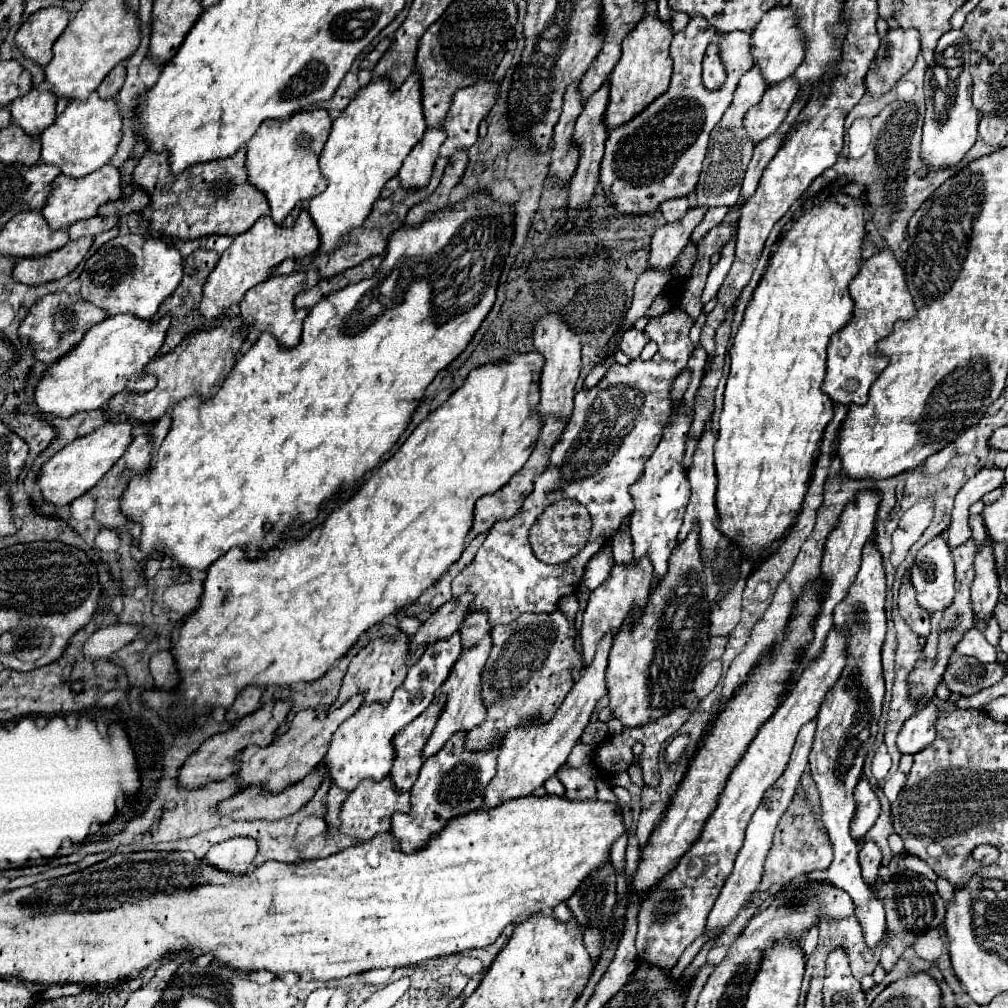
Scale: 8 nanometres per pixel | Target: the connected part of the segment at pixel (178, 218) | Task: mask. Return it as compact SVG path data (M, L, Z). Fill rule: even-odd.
M240 148L240 152L236 152L236 156L232 156L232 160L214 160L212 164L196 164L192 168L186 168L184 174L180 176L172 176L170 168L168 168L168 158L164 154L156 154L156 152L146 152L140 160L140 164L134 168L132 174L132 182L144 190L150 196L150 204L140 212L146 220L148 220L148 232L150 234L158 234L164 240L196 240L196 238L204 238L204 236L238 236L242 232L246 232L248 228L252 228L252 224L260 218L270 214L268 210L268 202L266 198L248 184L246 180L246 150Z

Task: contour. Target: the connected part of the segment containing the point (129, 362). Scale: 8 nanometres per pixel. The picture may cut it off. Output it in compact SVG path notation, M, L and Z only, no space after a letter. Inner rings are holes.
M120 314L106 318L92 326L80 344L76 344L62 360L48 364L46 372L34 388L34 400L42 414L54 414L58 418L70 418L78 412L92 412L102 408L112 396L120 392L142 394L156 386L154 376L144 376L144 366L156 356L164 342L170 318L164 316L158 324L144 322L132 314Z

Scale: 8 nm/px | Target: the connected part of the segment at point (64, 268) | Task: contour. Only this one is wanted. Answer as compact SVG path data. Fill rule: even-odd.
M80 238L68 242L64 248L50 252L44 258L22 258L12 272L14 282L22 282L28 286L40 286L46 282L54 282L58 278L68 276L90 250L94 238Z

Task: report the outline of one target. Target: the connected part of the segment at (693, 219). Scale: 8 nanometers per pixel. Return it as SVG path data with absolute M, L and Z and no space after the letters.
M694 208L694 210L688 210L688 214L682 220L658 228L652 236L648 268L670 272L678 256L686 248L692 230L700 224L704 214L706 214L706 208Z

